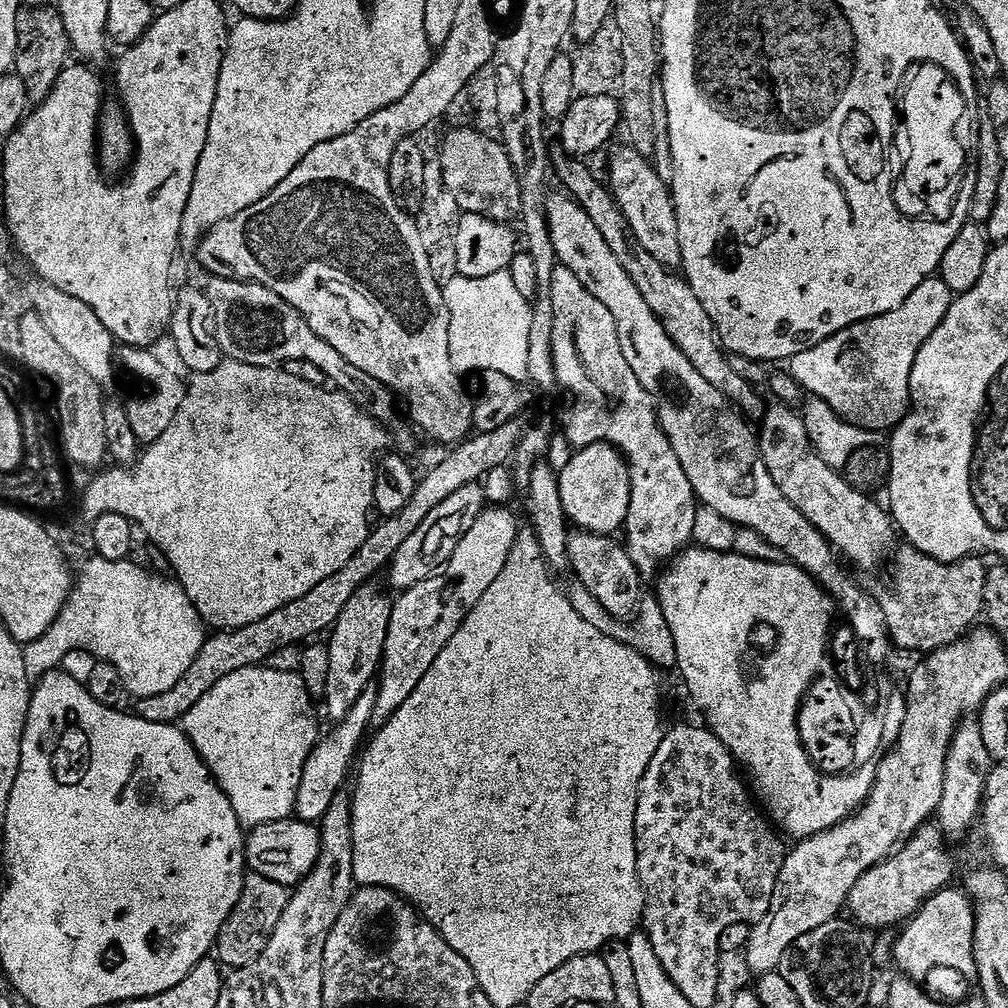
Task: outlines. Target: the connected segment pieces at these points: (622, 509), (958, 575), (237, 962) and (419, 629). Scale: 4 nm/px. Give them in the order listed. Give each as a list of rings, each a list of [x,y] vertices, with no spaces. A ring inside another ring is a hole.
[[[599,443],[586,445],[573,451],[568,465],[558,472],[560,501],[564,513],[577,529],[597,535],[616,534],[623,529],[630,510],[632,476],[619,448]]]
[[[911,546],[902,548],[892,564],[892,589],[878,600],[891,643],[919,654],[947,648],[977,627],[976,619],[985,611],[983,591],[988,568],[980,558],[944,564]]]
[[[245,875],[244,889],[240,901],[234,906],[230,918],[225,922],[224,929],[216,939],[215,951],[220,952],[218,960],[225,969],[235,970],[250,966],[266,950],[272,932],[278,926],[280,915],[284,913],[284,905],[290,899],[289,889],[282,884],[275,884],[264,876]]]
[[[488,506],[473,524],[469,524],[458,542],[458,550],[448,559],[442,571],[413,588],[405,588],[395,597],[390,626],[386,634],[384,659],[380,661],[378,704],[372,724],[377,729],[386,722],[418,690],[418,682],[426,678],[426,670],[434,666],[434,658],[454,638],[462,622],[478,606],[482,594],[494,586],[494,578],[502,574],[516,544],[516,516],[508,506]]]

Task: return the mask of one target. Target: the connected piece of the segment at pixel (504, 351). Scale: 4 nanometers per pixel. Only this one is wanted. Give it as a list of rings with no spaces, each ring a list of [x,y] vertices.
[[[505,270],[486,278],[470,278],[457,274],[444,285],[443,300],[450,310],[452,321],[446,325],[452,366],[457,373],[498,370],[506,378],[517,382],[527,381],[528,351],[530,350],[530,326],[534,310],[526,304],[526,298]]]

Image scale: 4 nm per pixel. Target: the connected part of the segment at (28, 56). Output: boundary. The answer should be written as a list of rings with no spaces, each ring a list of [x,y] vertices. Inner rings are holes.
[[[54,6],[19,9],[16,22],[17,48],[15,71],[24,79],[27,86],[29,103],[34,106],[43,104],[52,91],[53,85],[67,67],[70,53],[69,36],[60,12]]]

